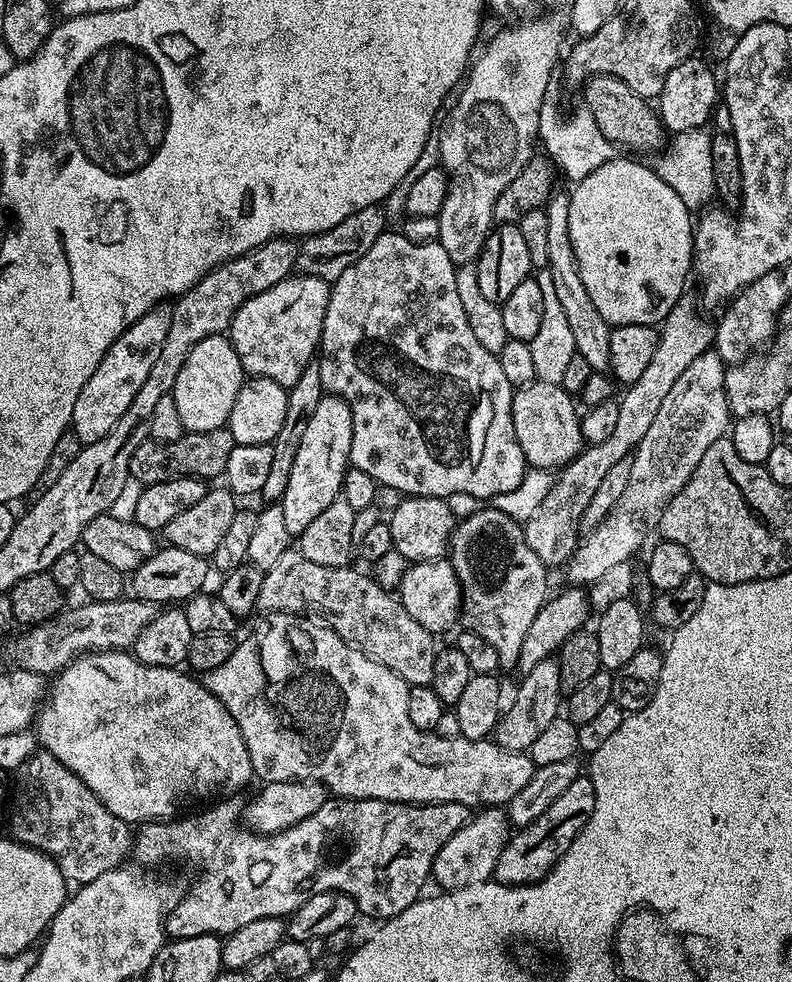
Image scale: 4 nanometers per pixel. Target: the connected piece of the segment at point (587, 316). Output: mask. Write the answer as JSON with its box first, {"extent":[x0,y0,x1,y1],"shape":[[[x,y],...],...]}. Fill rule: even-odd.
{"extent":[544,191,613,372],"shape":[[[553,191],[544,208],[546,214],[547,234],[549,237],[549,259],[546,271],[554,282],[555,295],[562,311],[566,314],[567,324],[574,334],[576,354],[582,355],[589,362],[593,372],[608,372],[610,364],[610,334],[613,325],[598,314],[590,294],[586,294],[586,286],[582,286],[582,274],[578,270],[578,262],[574,254],[574,242],[570,242],[570,202],[569,193]]]}

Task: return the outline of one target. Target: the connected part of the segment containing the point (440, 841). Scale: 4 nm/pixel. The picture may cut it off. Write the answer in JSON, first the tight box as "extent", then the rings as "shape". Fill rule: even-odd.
{"extent":[131,798,470,940],"shape":[[[330,798],[318,810],[314,810],[314,814],[310,814],[310,818],[302,818],[302,822],[298,822],[294,826],[290,826],[281,832],[273,832],[271,834],[261,834],[252,831],[251,828],[241,823],[242,813],[245,811],[246,804],[240,800],[224,800],[221,804],[216,804],[213,808],[208,808],[205,812],[196,812],[193,816],[181,815],[179,818],[168,818],[163,822],[145,822],[139,825],[138,831],[135,833],[132,841],[131,855],[136,856],[135,863],[140,866],[156,866],[152,864],[164,864],[167,860],[185,860],[188,864],[197,864],[200,867],[200,877],[192,884],[192,889],[188,893],[181,895],[177,899],[174,910],[169,914],[168,920],[164,923],[164,931],[173,940],[181,940],[182,938],[198,938],[202,934],[210,934],[211,936],[225,937],[229,936],[234,930],[238,930],[242,926],[246,926],[249,922],[254,922],[257,918],[274,918],[279,916],[287,918],[292,915],[294,910],[298,910],[298,906],[302,906],[302,902],[306,902],[306,898],[314,898],[314,894],[322,894],[323,892],[344,892],[350,898],[354,898],[357,913],[368,916],[377,916],[377,921],[383,922],[389,920],[391,916],[402,914],[402,910],[406,910],[406,906],[410,906],[413,902],[421,899],[422,893],[425,891],[424,883],[429,883],[432,874],[432,863],[438,854],[438,850],[442,850],[442,846],[446,846],[446,842],[450,842],[450,838],[454,838],[454,834],[458,830],[462,830],[462,826],[466,826],[466,822],[470,818],[470,810],[464,804],[458,802],[442,802],[441,804],[399,804],[398,802],[390,802],[389,800],[346,800],[343,798]]]}

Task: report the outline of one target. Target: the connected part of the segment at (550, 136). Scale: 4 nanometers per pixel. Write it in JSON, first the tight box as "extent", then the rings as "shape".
{"extent":[539,79,616,182],"shape":[[[552,79],[547,86],[546,96],[539,110],[539,134],[541,144],[546,148],[546,153],[551,161],[558,164],[559,168],[570,178],[572,182],[578,182],[592,174],[599,166],[615,159],[616,146],[609,142],[604,134],[598,130],[598,124],[588,108],[578,106],[570,116],[562,116],[560,112],[560,88],[559,81]]]}

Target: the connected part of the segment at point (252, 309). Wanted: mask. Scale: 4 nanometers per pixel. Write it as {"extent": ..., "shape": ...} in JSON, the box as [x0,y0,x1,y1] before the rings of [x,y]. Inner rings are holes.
{"extent":[230,274,331,388],"shape":[[[293,274],[278,286],[250,297],[234,314],[230,329],[232,345],[238,350],[245,373],[249,377],[265,376],[283,388],[292,388],[317,355],[331,293],[329,281]]]}

